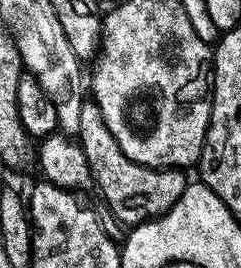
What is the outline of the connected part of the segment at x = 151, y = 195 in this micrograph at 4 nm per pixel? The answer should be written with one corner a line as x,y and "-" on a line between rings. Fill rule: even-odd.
92,99
81,102
79,111
79,131
76,136
81,143
83,155
87,155
87,163
91,167
91,175
96,192
101,192
109,209
125,224
125,227
142,225
144,221
153,221
161,217
183,195
187,178
180,168
152,169
150,165
140,165
127,155
123,155
123,147
115,143
115,135
107,129
107,123

